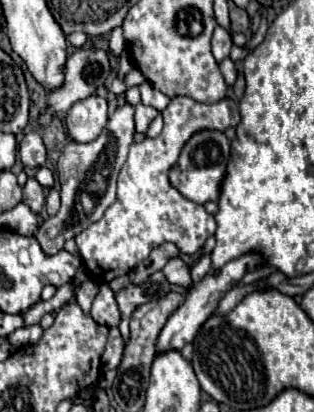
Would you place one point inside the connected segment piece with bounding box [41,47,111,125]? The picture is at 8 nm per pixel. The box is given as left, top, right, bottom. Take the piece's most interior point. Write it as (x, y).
(87, 69)

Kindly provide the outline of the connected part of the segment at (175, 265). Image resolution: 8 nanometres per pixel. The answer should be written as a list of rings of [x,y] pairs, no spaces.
[[[171,259],[165,267],[163,267],[163,273],[165,277],[169,279],[169,283],[173,285],[179,285],[179,287],[189,287],[191,285],[191,273],[189,273],[189,267],[179,259]]]

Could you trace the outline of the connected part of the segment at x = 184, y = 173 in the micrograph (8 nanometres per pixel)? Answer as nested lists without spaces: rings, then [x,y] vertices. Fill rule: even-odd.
[[[199,131],[195,133],[187,145],[183,147],[179,161],[169,171],[171,183],[191,201],[195,203],[207,203],[217,201],[221,195],[221,185],[227,175],[227,163],[229,163],[229,141],[221,131]]]

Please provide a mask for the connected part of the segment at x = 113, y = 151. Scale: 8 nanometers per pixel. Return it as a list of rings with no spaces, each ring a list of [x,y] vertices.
[[[125,103],[115,109],[109,117],[107,127],[101,135],[91,143],[69,143],[57,163],[59,181],[61,181],[61,209],[57,215],[49,217],[37,231],[35,239],[39,241],[45,255],[57,255],[63,251],[67,239],[75,239],[81,231],[85,231],[91,223],[101,219],[107,207],[115,199],[115,181],[119,169],[127,159],[129,145],[135,135],[135,107]]]

